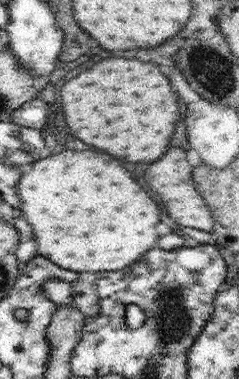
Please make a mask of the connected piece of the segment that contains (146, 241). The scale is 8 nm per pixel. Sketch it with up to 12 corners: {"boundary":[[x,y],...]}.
{"boundary":[[63,150],[17,193],[39,254],[121,270],[159,240],[121,160]]}

